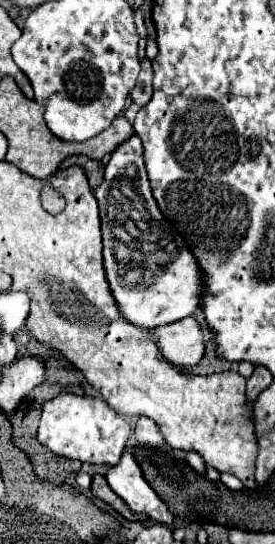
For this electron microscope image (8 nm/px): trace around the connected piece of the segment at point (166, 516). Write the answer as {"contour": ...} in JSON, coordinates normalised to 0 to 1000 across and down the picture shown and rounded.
{"contour":[[[451,831],[429,857],[400,857],[378,879],[480,941],[516,941],[560,960],[625,967],[625,941],[538,893],[502,849],[487,849],[487,838],[473,831]]]}

